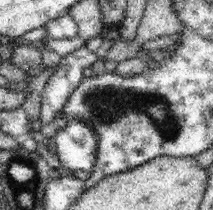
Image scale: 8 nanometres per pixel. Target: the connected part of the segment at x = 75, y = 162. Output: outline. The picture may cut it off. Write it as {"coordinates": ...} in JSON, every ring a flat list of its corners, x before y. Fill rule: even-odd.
{"coordinates":[[68,119,53,140,58,147,57,156,69,174,75,171,91,172,97,160,96,131,84,120]]}

